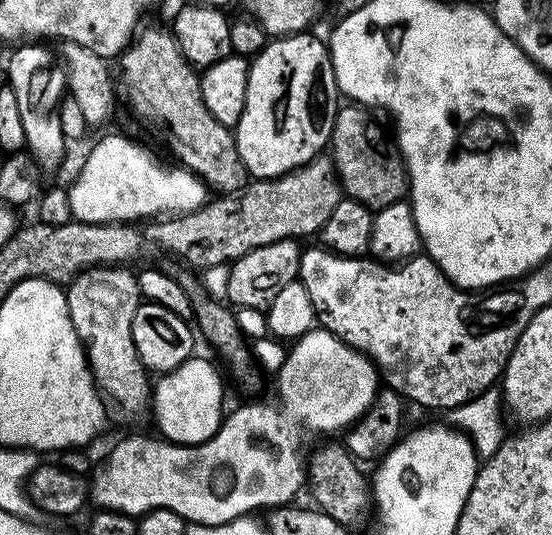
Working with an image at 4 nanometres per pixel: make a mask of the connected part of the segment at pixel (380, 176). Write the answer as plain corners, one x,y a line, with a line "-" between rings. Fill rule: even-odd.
355,102
345,105
337,111
330,141
332,165
336,167
336,179
343,195
371,210
405,199
409,195
408,171
400,149
389,137
388,140
384,137
383,130
372,121
373,113
367,107

